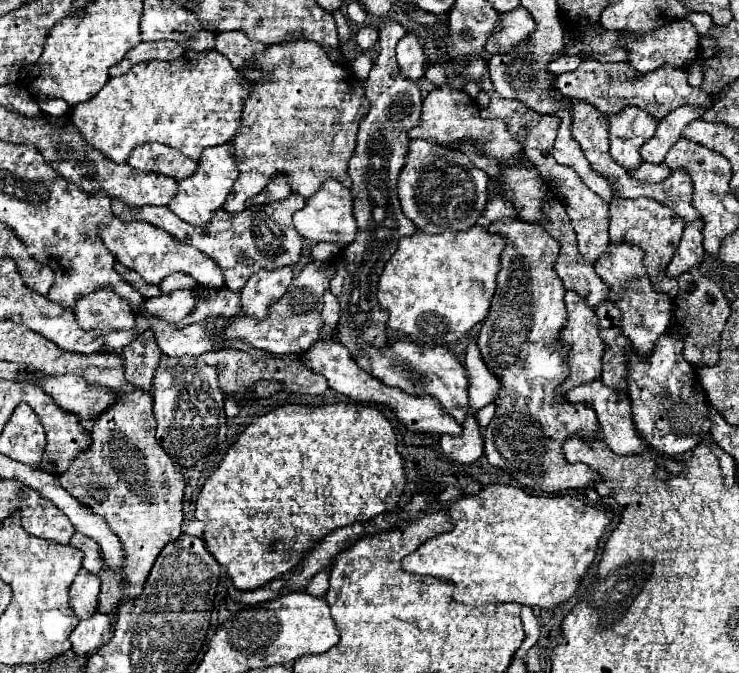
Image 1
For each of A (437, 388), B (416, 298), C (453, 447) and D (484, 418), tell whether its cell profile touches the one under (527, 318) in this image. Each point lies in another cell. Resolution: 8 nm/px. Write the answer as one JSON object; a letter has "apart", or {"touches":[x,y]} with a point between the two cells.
{"A":"apart","B":{"touches":[498,271]},"C":{"touches":[483,441]},"D":{"touches":[492,417]}}

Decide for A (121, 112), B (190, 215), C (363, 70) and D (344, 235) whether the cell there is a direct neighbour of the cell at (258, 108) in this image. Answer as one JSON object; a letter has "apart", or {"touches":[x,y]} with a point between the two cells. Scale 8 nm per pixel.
{"A":{"touches":[242,103]},"B":{"touches":[237,172]},"C":{"touches":[355,76]},"D":{"touches":[327,180]}}

